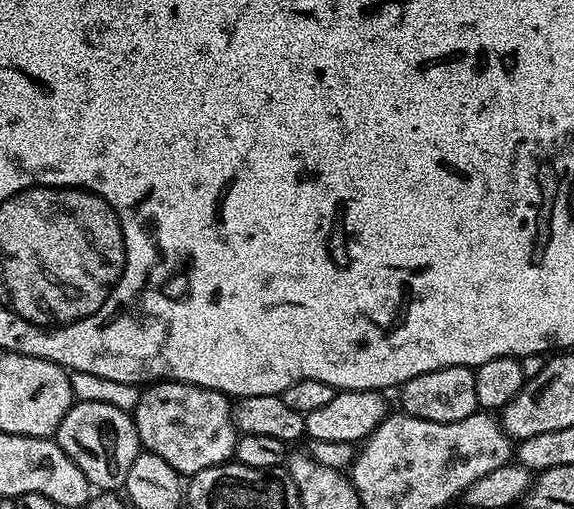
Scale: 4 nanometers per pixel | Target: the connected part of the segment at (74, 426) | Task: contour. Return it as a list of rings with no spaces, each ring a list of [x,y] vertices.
[[[76,402],[66,412],[62,424],[56,429],[54,440],[82,468],[82,476],[97,491],[116,492],[121,489],[134,460],[142,452],[140,437],[133,415],[114,408],[114,404]]]

